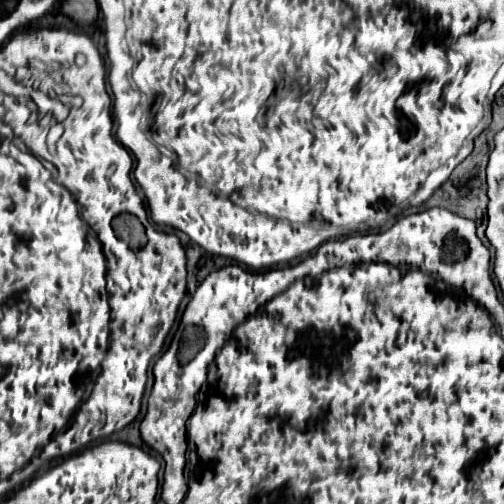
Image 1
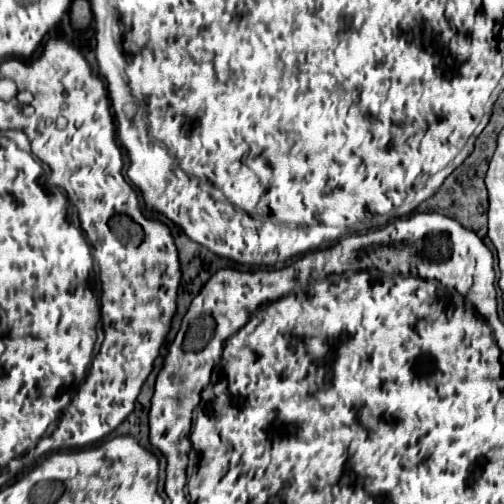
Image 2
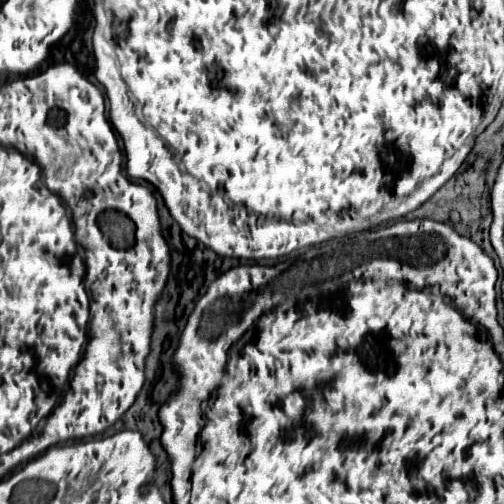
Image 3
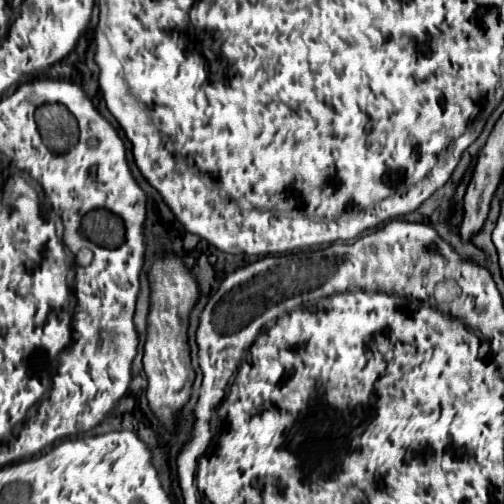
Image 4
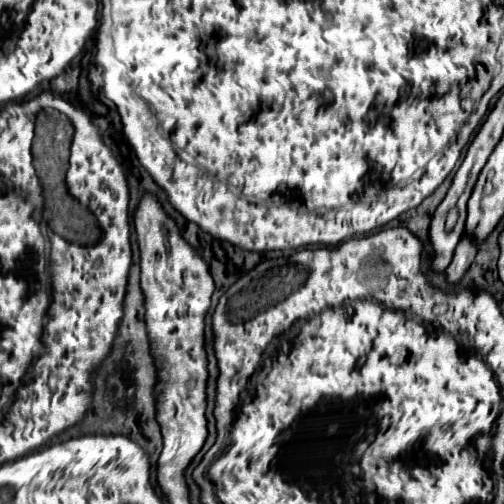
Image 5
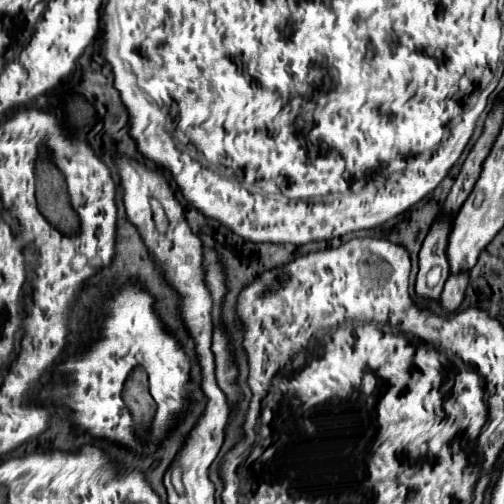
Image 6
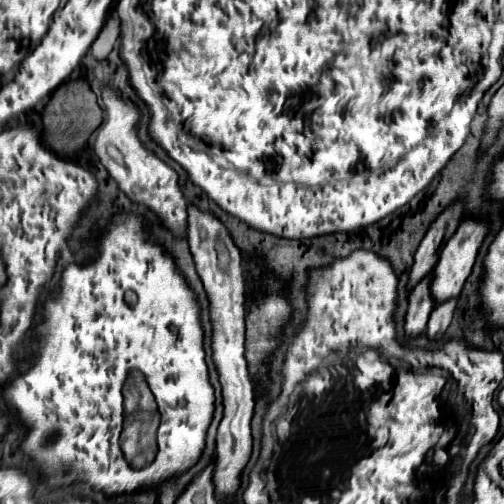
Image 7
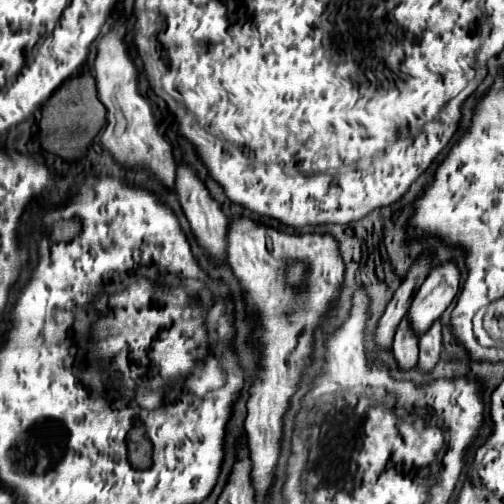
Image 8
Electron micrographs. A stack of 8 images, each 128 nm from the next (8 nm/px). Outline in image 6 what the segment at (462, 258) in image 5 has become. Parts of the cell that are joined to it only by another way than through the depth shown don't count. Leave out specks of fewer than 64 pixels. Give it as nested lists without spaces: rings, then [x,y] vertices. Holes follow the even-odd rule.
[[[458,274],[458,276],[450,276],[446,280],[446,286],[444,286],[444,292],[440,296],[440,304],[446,312],[454,312],[462,298],[464,298],[464,290],[466,290],[466,284],[468,284],[468,274]]]

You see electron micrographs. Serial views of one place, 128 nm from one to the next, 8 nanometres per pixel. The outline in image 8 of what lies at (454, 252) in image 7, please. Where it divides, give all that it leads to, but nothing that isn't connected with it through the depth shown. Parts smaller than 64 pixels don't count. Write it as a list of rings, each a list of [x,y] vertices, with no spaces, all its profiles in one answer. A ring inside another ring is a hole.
[[[454,264],[440,266],[430,272],[426,282],[416,292],[410,308],[408,308],[408,326],[416,336],[422,336],[430,330],[430,326],[440,318],[440,314],[448,308],[458,292],[460,272]]]

